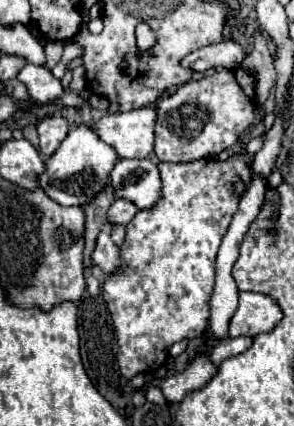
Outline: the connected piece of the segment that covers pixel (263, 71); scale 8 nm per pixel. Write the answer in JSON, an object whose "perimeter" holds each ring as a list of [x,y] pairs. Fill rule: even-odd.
{"perimeter":[[[255,31],[253,39],[255,39],[255,49],[247,55],[247,59],[241,67],[253,69],[257,73],[257,101],[265,103],[271,87],[275,85],[277,73],[275,73],[275,65],[273,65],[273,59],[269,55],[269,49],[267,49],[265,33]]]}

